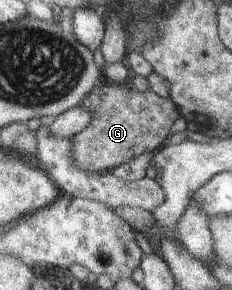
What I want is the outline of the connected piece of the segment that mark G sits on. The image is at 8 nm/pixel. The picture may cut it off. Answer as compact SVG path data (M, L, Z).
M99 82L81 103L92 111L92 121L72 136L72 159L78 169L90 173L111 171L142 153L157 151L167 143L174 121L181 117L171 99L162 99L152 91L142 93L125 84Z

